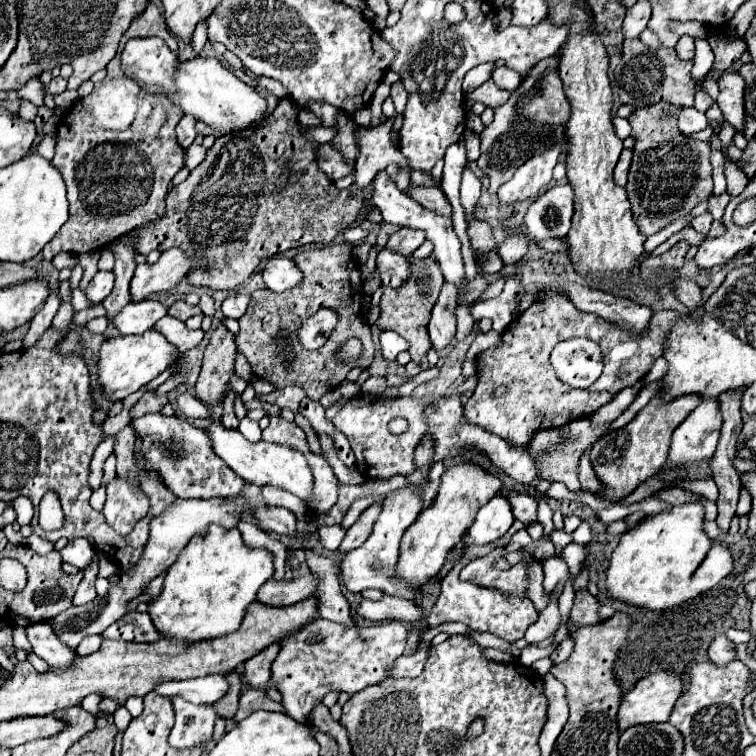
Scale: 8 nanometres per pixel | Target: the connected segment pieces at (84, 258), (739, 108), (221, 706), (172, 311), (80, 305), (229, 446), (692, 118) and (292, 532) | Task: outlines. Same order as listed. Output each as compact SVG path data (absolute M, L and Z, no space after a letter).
M100 250L94 252L86 252L78 256L78 264L84 268L84 278L80 282L80 288L84 290L86 284L92 280L92 276L98 272L98 258L100 258Z
M722 74L720 76L720 94L718 106L724 118L734 126L736 132L744 130L746 112L744 112L744 78L740 74Z
M234 672L228 674L226 680L230 682L230 690L228 690L228 694L226 694L222 700L218 700L218 702L214 704L214 708L216 708L218 716L222 716L222 718L232 718L232 716L236 714L236 710L238 710L240 680L238 680L238 674L234 674Z
M178 300L178 302L174 302L174 304L168 308L168 316L178 318L178 320L188 320L188 318L194 316L196 312L200 312L198 306L192 308L192 306L188 306L184 300Z
M79 288L72 291L72 306L75 312L92 307Z
M212 424L208 428L208 434L212 438L214 444L214 452L244 480L248 480L250 484L256 486L278 486L286 492L292 492L294 496L298 496L302 502L308 502L308 498L312 498L312 470L304 458L304 454L288 448L288 446L280 446L280 444L270 444L270 442L250 442L246 440L238 430L228 430L220 424Z
M680 108L678 116L678 130L682 134L694 134L708 126L708 118L704 112L698 112L696 108Z
M264 506L256 512L256 518L262 530L284 534L284 536L296 536L296 516L288 508Z

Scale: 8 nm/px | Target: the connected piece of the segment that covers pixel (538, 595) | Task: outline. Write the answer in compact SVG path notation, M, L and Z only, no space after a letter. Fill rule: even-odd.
M536 560L532 566L528 566L528 598L534 602L534 606L548 606L550 594L544 594L542 590L542 564Z

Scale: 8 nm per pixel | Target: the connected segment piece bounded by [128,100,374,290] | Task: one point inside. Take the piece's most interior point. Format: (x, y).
(227, 209)

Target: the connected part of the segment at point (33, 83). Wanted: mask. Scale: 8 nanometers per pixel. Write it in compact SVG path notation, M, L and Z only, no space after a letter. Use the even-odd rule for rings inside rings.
M30 80L24 90L18 90L18 96L24 100L30 100L34 106L44 106L44 88L40 80Z

